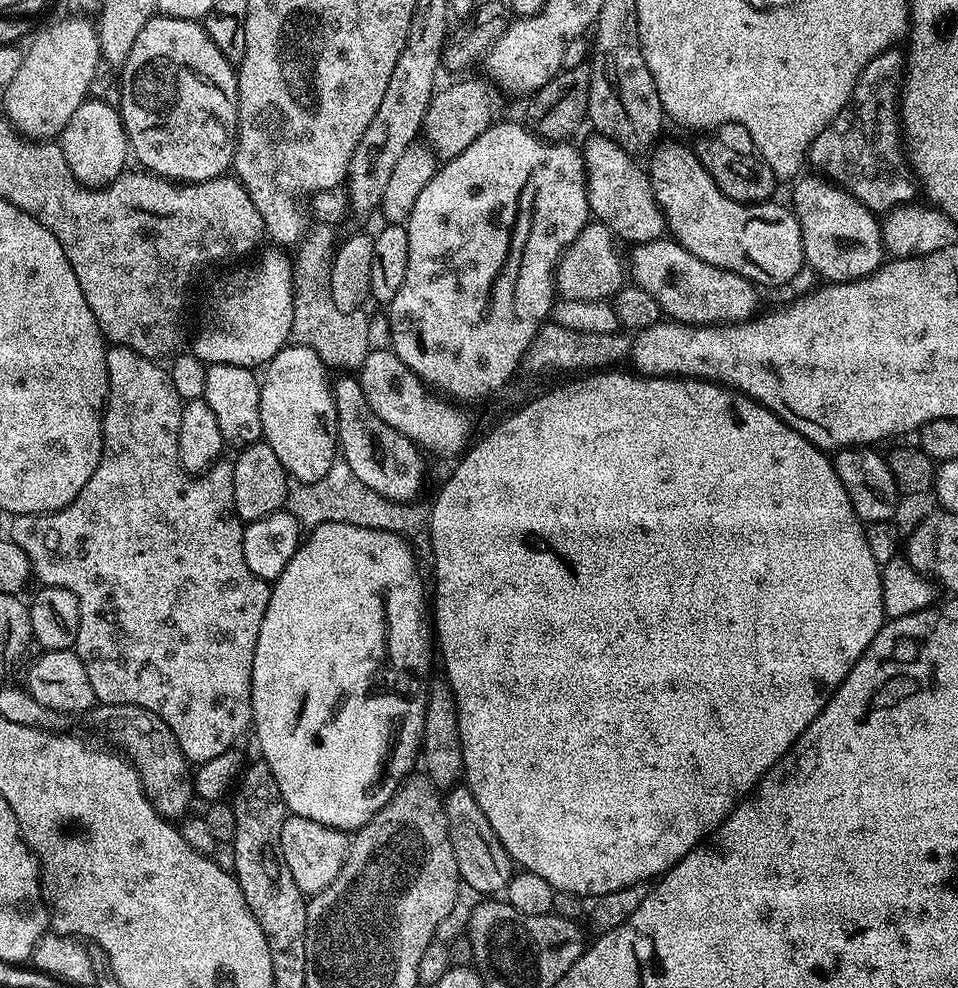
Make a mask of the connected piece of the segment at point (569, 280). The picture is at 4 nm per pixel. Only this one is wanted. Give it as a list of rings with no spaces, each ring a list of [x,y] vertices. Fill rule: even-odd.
[[[589,222],[555,261],[554,281],[559,295],[574,302],[594,302],[615,297],[626,284],[626,268],[620,265],[615,243],[617,241],[609,228],[599,222]]]

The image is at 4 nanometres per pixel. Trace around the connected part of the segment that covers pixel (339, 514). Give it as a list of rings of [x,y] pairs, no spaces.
[[[337,462],[318,482],[288,485],[287,511],[305,529],[311,530],[319,524],[353,524],[359,528],[372,528],[376,532],[395,532],[397,536],[407,538],[418,549],[418,560],[425,569],[434,566],[434,550],[428,529],[428,512],[419,508],[416,502],[387,500],[382,494],[370,490],[350,470],[350,466]]]

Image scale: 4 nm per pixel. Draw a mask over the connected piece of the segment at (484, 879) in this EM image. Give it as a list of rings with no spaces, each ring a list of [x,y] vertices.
[[[459,784],[447,791],[444,798],[444,813],[448,820],[448,829],[455,848],[461,881],[474,888],[479,895],[494,896],[503,893],[514,871],[513,861],[487,821],[486,814],[480,809],[467,785]]]

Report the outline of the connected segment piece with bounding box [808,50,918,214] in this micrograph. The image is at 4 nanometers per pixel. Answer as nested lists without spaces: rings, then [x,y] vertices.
[[[889,50],[874,57],[861,74],[859,82],[848,105],[814,138],[812,149],[808,151],[808,160],[813,169],[819,170],[835,184],[858,198],[871,212],[887,214],[901,204],[907,204],[918,192],[917,185],[910,175],[905,153],[902,151],[902,133],[898,101],[902,91],[902,77],[906,71],[906,56],[903,51]]]

